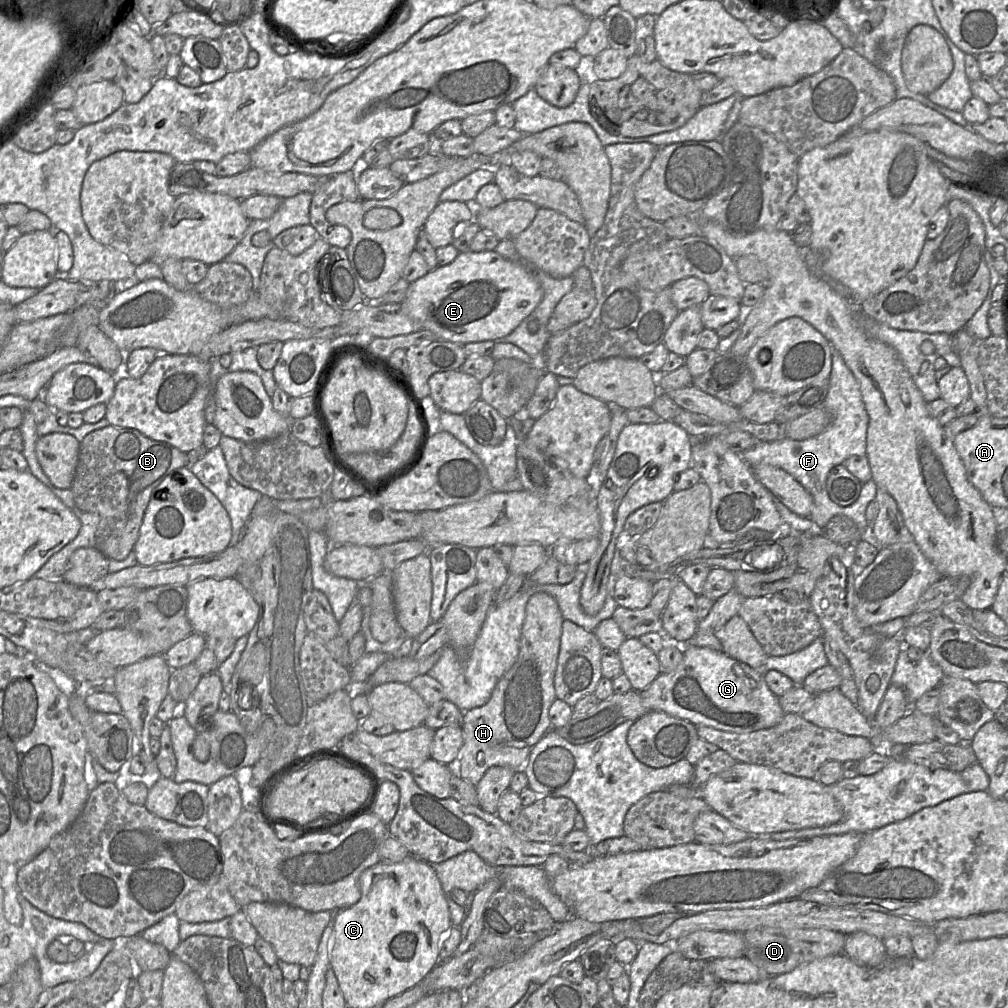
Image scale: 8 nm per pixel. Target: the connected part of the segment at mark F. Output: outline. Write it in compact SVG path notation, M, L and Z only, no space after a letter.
M834 349L829 390L822 407L831 416L831 422L817 436L801 441L784 438L773 442L759 442L755 447L741 453L741 455L750 467L767 464L786 471L812 496L813 508L809 518L793 513L776 499L776 507L785 529L795 533L812 533L815 532L815 528L824 528L833 517L843 515L854 521L863 535L868 535L871 523L867 521L865 512L869 503L876 497L877 485L875 481L870 479L863 483L858 499L849 506L839 506L833 502L826 489L826 480L833 467L843 464L851 456L866 455L869 423L860 385L845 364L841 354Z

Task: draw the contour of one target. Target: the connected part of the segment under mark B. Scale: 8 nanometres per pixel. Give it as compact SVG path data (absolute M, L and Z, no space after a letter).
M106 426L81 442L72 487L76 506L100 516L95 548L108 559L124 560L134 550L152 491L172 471L189 467L188 454L168 443L152 440L136 429Z

